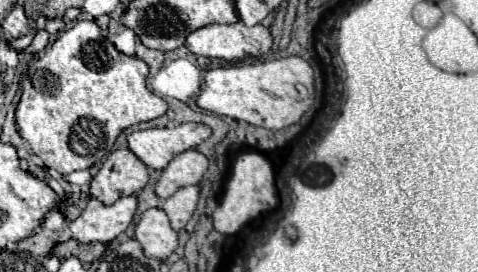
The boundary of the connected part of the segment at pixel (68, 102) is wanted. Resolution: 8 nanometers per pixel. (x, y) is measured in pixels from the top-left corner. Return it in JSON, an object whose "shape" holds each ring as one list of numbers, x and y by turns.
{"shape":[[80,20,72,28,64,30,56,38,52,48,30,64,28,74,22,80,22,98,16,108,18,132,30,144,32,152,42,158,46,168,54,168,60,174,90,168,112,150,122,130,166,114,166,100,146,88,146,76,146,62,136,56,126,56,118,52,114,44,102,36,100,28,94,22]]}

